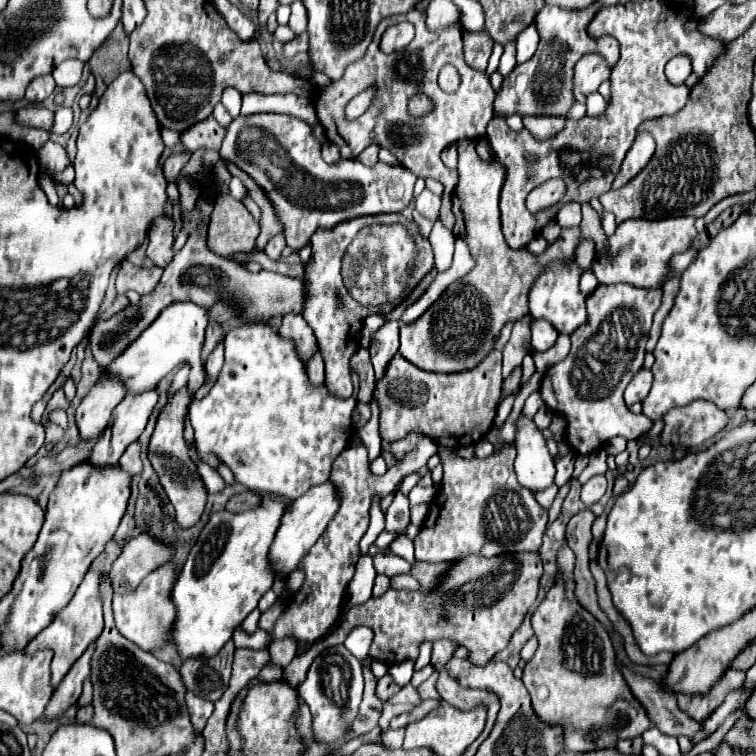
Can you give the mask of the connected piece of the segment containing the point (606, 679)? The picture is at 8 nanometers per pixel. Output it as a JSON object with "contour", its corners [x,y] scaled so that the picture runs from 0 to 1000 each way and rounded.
{"contour":[[[751,721],[738,729],[735,745],[738,758],[733,774],[728,776],[722,792],[704,811],[704,832],[712,843],[712,858],[706,869],[696,877],[690,901],[704,922],[704,935],[709,946],[717,948],[717,954],[722,956],[738,956],[746,962],[746,985],[751,993],[804,991],[812,988],[817,978],[836,978],[841,972],[849,972],[860,962],[860,948],[852,933],[844,933],[841,922],[836,922],[836,914],[831,911],[825,896],[817,890],[812,880],[812,856],[802,832],[794,821],[788,821],[783,811],[778,811],[765,798],[759,787],[759,731]]]}

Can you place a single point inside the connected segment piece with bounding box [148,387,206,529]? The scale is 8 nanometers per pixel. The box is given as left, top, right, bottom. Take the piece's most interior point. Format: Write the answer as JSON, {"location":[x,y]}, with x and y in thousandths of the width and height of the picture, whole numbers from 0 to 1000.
{"location":[235,627]}

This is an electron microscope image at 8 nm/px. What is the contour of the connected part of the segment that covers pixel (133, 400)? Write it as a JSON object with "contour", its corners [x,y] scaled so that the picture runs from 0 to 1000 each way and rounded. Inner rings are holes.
{"contour":[[[196,515],[180,522],[167,522],[161,533],[148,544],[146,560],[122,594],[116,610],[122,615],[151,615],[161,604],[164,594],[180,583],[201,549],[201,541],[209,533],[209,517]]]}

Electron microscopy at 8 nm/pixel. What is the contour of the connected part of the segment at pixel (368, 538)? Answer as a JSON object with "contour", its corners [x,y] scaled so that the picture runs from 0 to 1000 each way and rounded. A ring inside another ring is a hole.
{"contour":[[[492,657],[492,671],[489,671],[489,694],[484,708],[476,716],[476,729],[479,734],[484,734],[487,724],[497,716],[497,710],[508,702],[508,679],[503,673],[503,657]]]}

